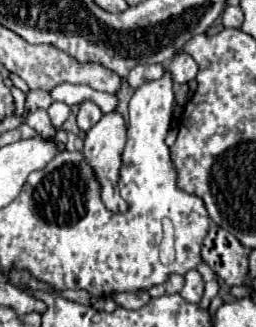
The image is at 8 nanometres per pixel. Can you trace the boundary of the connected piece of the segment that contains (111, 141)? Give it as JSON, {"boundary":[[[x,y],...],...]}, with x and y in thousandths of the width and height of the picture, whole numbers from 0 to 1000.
{"boundary":[[[434,339],[410,346],[332,413],[332,450],[324,450],[324,474],[348,492],[348,505],[371,517],[379,547],[395,554],[395,609],[410,621],[410,633],[426,645],[488,645],[496,621],[465,602],[465,578],[457,578],[457,547],[465,547],[465,517],[473,517],[473,468],[488,456],[488,364],[473,358],[465,339]]]}

